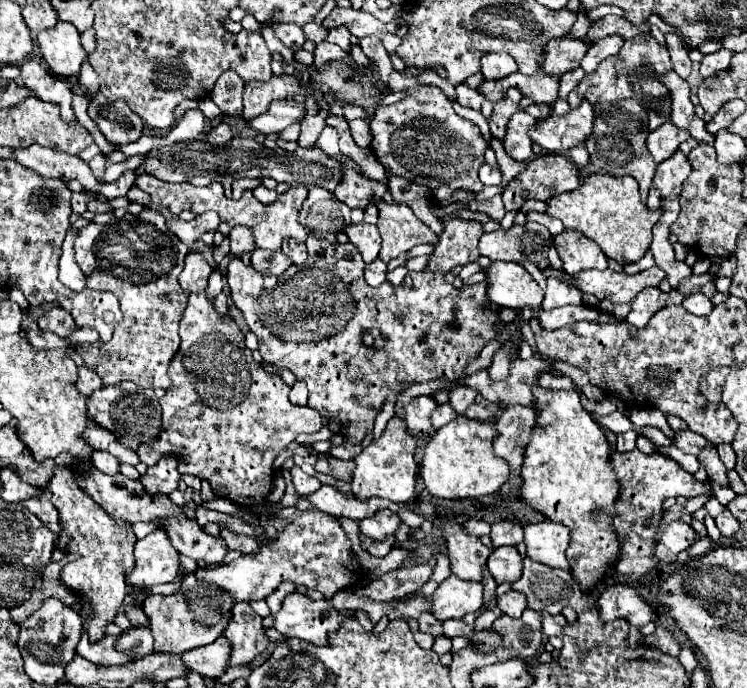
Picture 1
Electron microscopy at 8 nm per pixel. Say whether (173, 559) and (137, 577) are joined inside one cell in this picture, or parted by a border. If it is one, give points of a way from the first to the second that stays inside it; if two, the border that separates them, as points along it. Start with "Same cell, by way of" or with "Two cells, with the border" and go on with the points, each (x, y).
Same cell, by way of (156, 569)

